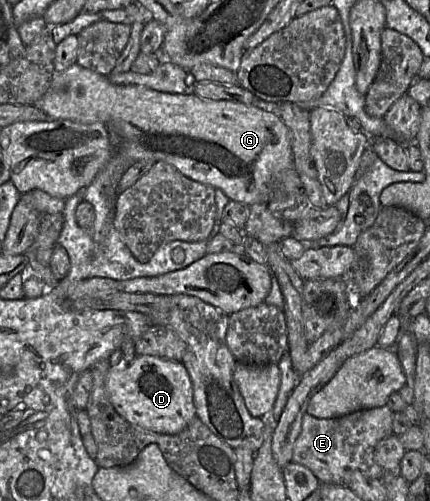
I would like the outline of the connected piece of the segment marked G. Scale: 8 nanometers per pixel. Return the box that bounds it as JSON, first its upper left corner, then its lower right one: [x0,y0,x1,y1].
[36,64,295,206]

